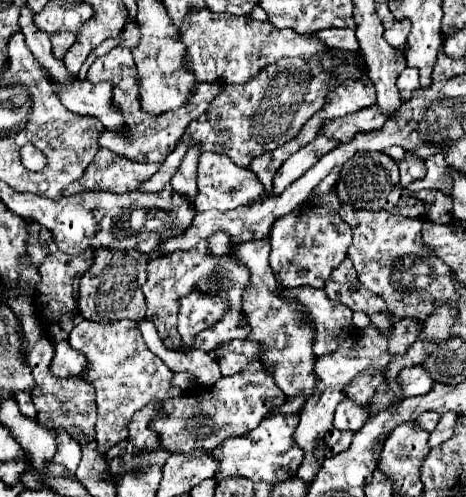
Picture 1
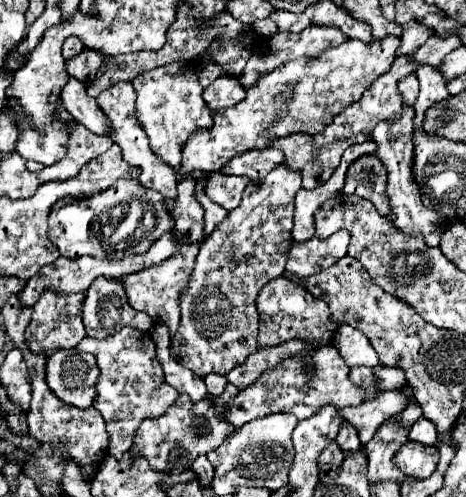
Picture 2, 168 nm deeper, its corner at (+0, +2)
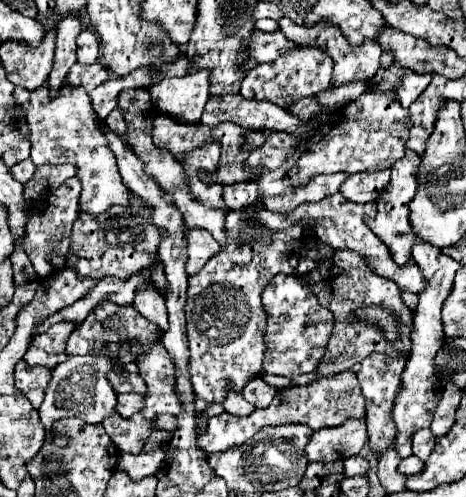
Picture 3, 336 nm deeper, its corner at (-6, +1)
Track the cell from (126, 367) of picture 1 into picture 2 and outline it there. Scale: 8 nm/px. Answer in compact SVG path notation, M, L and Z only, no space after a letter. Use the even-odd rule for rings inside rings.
M125 327L119 333L109 335L105 339L85 337L77 345L77 349L93 353L97 357L101 373L97 377L97 397L93 405L101 411L107 425L107 453L115 459L121 459L121 455L131 449L139 423L145 417L163 415L169 409L169 405L173 405L173 401L179 397L179 393L165 383L161 363L155 355L155 341L151 333L141 333L139 329Z

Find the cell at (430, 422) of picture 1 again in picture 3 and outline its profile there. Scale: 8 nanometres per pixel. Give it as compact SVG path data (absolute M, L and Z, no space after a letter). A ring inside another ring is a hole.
M429 428L417 430L417 432L413 434L413 454L415 454L417 458L421 458L423 462L429 458L433 446L435 446L435 436L431 434Z

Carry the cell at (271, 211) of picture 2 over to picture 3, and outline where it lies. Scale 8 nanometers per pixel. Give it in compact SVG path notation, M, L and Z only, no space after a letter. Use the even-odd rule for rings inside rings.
M235 210L227 214L227 236L229 246L223 248L217 256L213 256L205 268L189 278L189 290L187 290L187 302L185 302L185 318L187 318L187 336L189 336L189 370L191 370L191 384L195 390L195 412L203 414L207 406L221 404L229 392L243 392L243 386L261 372L261 360L263 360L263 330L265 330L265 310L261 304L263 288L269 284L269 280L275 274L293 274L299 262L301 254L301 238L303 228L299 224L271 232L265 226L257 226L251 222L243 222L245 216L243 210ZM239 236L251 236L245 246L237 246Z

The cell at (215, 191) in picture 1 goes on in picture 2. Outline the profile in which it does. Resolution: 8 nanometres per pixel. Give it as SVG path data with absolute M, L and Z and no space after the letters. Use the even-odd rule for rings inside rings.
M221 171L209 173L205 179L205 193L211 201L221 205L227 211L233 211L243 197L245 187L249 185L249 177L237 177L237 175L225 175Z

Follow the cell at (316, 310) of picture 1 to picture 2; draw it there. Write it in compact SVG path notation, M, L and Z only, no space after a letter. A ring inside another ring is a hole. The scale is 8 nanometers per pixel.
M277 277L269 281L261 293L257 295L257 311L259 311L259 345L277 345L289 339L301 339L311 345L333 345L333 339L339 331L339 323L333 321L329 305L325 301L315 299L303 285L293 283L291 279Z

